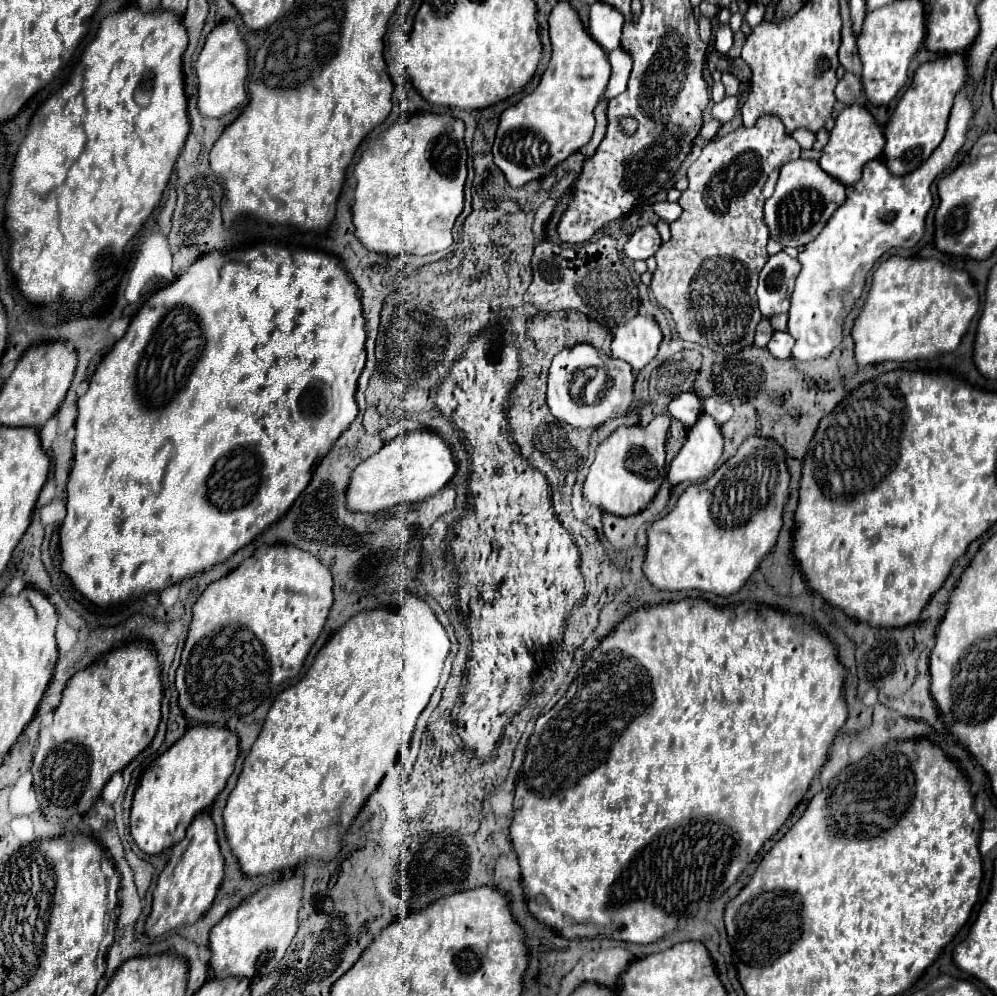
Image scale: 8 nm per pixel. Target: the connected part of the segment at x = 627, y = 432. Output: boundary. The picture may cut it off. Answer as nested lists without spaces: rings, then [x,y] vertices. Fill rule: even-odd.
[[[657,415],[647,427],[631,425],[619,427],[605,439],[597,451],[595,461],[583,483],[583,495],[605,513],[627,517],[643,511],[665,481],[665,435],[671,425],[667,415]]]

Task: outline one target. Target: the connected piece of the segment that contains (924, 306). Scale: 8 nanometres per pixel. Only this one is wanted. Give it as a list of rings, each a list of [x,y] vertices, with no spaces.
[[[889,257],[875,271],[869,297],[855,319],[855,359],[869,365],[931,359],[941,351],[953,351],[977,311],[979,293],[965,269],[953,269],[937,259]]]

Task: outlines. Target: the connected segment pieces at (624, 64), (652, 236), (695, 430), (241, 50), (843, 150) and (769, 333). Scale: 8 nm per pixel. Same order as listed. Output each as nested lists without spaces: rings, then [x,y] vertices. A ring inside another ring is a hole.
[[[615,49],[609,55],[609,63],[611,63],[611,79],[609,79],[609,87],[605,89],[605,97],[615,97],[625,89],[627,77],[631,73],[631,59],[627,55],[623,55],[623,49]]]
[[[653,225],[641,227],[623,247],[623,255],[629,257],[631,261],[645,261],[649,259],[657,249],[661,247],[659,233],[655,231]]]
[[[701,413],[697,423],[687,431],[687,441],[671,461],[667,481],[679,485],[683,481],[705,481],[711,477],[715,463],[723,453],[723,435],[715,419]]]
[[[221,21],[209,33],[203,51],[199,53],[195,73],[199,79],[199,91],[197,91],[199,103],[197,105],[205,117],[223,117],[247,99],[245,79],[249,73],[249,53],[247,53],[247,45],[233,21]]]
[[[849,105],[837,117],[835,127],[831,129],[831,139],[823,149],[823,157],[819,159],[819,165],[825,173],[839,179],[843,185],[851,185],[859,181],[863,165],[871,159],[881,157],[883,149],[885,149],[885,135],[877,125],[875,117],[865,109],[865,105]]]
[[[763,319],[757,327],[757,333],[755,333],[755,345],[757,347],[767,347],[767,341],[773,337],[773,327],[769,323],[769,319]]]

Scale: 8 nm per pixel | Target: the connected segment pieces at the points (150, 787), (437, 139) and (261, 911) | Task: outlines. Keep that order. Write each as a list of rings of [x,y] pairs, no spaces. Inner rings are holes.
[[[195,725],[187,729],[183,737],[173,747],[169,747],[161,757],[157,757],[157,761],[143,773],[139,787],[135,789],[133,807],[131,807],[131,835],[143,853],[155,855],[179,843],[185,837],[185,829],[189,827],[193,817],[213,805],[215,797],[223,791],[227,779],[233,773],[233,765],[239,753],[237,745],[239,745],[239,737],[227,727]]]
[[[415,113],[397,121],[369,143],[353,169],[357,179],[353,223],[357,239],[371,251],[387,255],[431,255],[451,245],[451,229],[463,211],[463,185],[467,179],[467,149],[463,143],[465,123],[451,115]]]
[[[299,867],[293,875],[283,877],[271,885],[261,887],[257,893],[247,897],[239,907],[227,913],[213,929],[209,937],[211,969],[215,977],[249,977],[271,973],[285,949],[297,933],[297,913],[301,909],[303,869]]]

